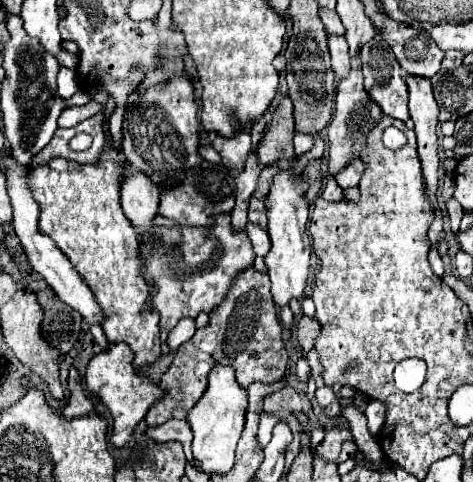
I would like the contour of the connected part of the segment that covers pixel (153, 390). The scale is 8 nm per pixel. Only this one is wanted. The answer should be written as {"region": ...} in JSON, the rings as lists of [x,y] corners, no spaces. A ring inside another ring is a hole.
{"region":[[[111,344],[107,350],[99,352],[97,356],[93,356],[89,360],[87,372],[85,372],[87,390],[93,396],[97,396],[109,408],[109,412],[113,416],[111,444],[115,448],[123,448],[131,440],[135,426],[143,420],[149,406],[163,396],[163,390],[159,388],[159,384],[137,374],[131,362],[133,362],[133,352],[129,350],[127,344]]]}

